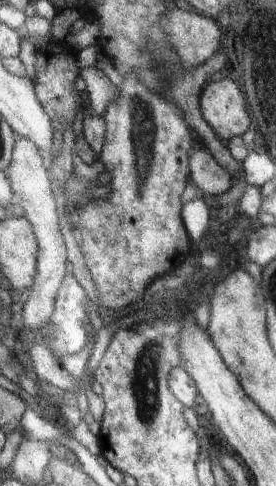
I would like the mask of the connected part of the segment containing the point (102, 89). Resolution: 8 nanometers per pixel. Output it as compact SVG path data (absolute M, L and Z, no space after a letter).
M97 66L81 69L79 76L86 82L88 110L86 114L101 117L106 106L118 94L117 88Z

